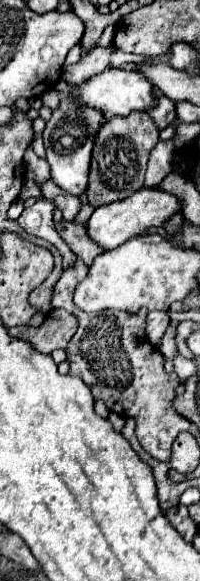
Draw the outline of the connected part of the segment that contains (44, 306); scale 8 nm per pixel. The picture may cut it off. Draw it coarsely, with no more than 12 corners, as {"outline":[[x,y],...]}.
{"outline":[[43,243],[55,255],[55,269],[29,295],[29,303],[39,313],[51,311],[51,297],[61,277],[61,253]]}

